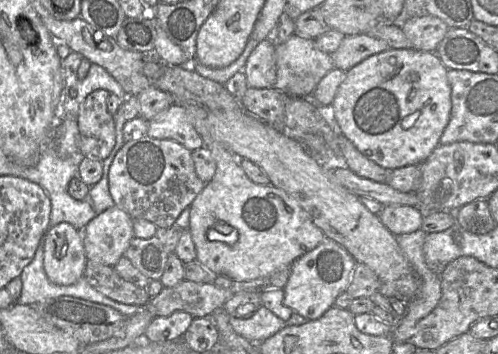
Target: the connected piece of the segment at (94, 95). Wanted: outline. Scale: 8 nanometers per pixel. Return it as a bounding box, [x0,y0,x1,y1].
[76,90,115,161]

